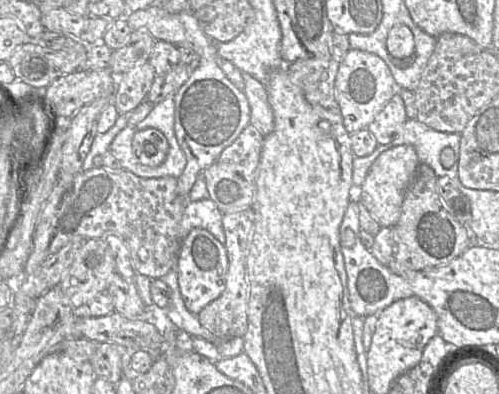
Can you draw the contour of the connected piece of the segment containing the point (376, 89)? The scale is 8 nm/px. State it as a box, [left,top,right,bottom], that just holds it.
[335,48,398,134]

